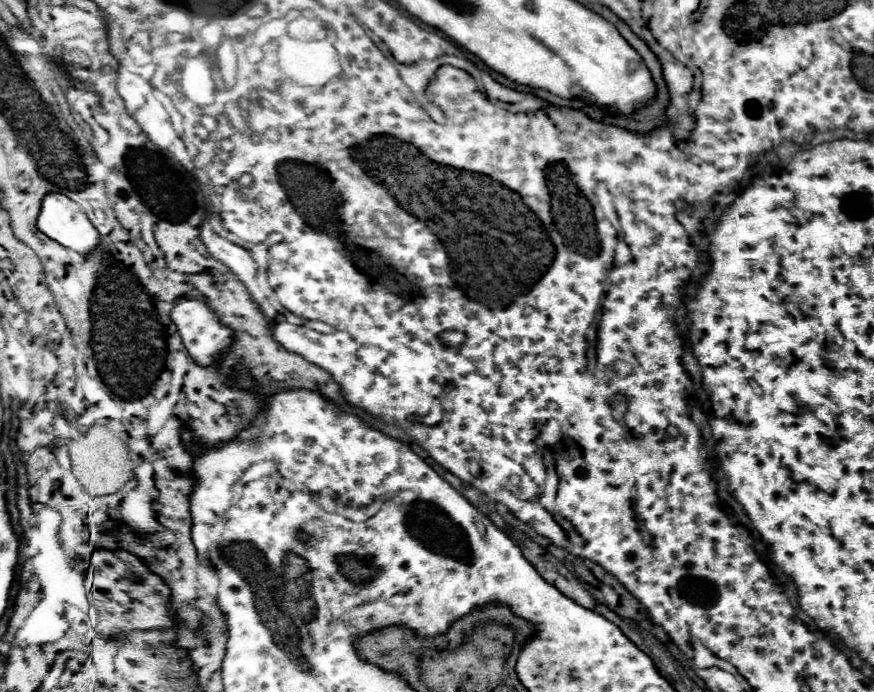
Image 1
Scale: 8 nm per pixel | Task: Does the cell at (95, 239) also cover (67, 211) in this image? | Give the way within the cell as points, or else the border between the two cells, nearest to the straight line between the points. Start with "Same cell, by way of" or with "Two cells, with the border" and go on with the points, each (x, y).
Same cell, by way of (69, 227)

